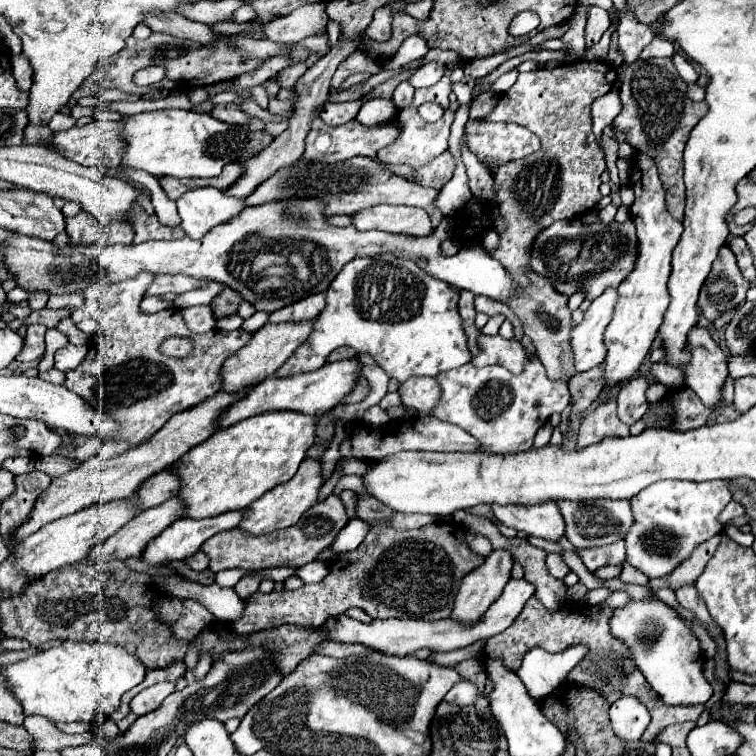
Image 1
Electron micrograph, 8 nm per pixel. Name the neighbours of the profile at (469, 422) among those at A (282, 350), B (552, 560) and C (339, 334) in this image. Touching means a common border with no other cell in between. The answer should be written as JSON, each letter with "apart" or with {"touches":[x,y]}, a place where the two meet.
{"A":"apart","B":"apart","C":{"touches":[452,368]}}

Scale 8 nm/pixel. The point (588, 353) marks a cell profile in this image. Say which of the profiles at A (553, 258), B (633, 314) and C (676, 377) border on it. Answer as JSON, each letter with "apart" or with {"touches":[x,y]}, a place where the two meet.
{"A":{"touches":[604,290]},"B":{"touches":[608,324]},"C":"apart"}

